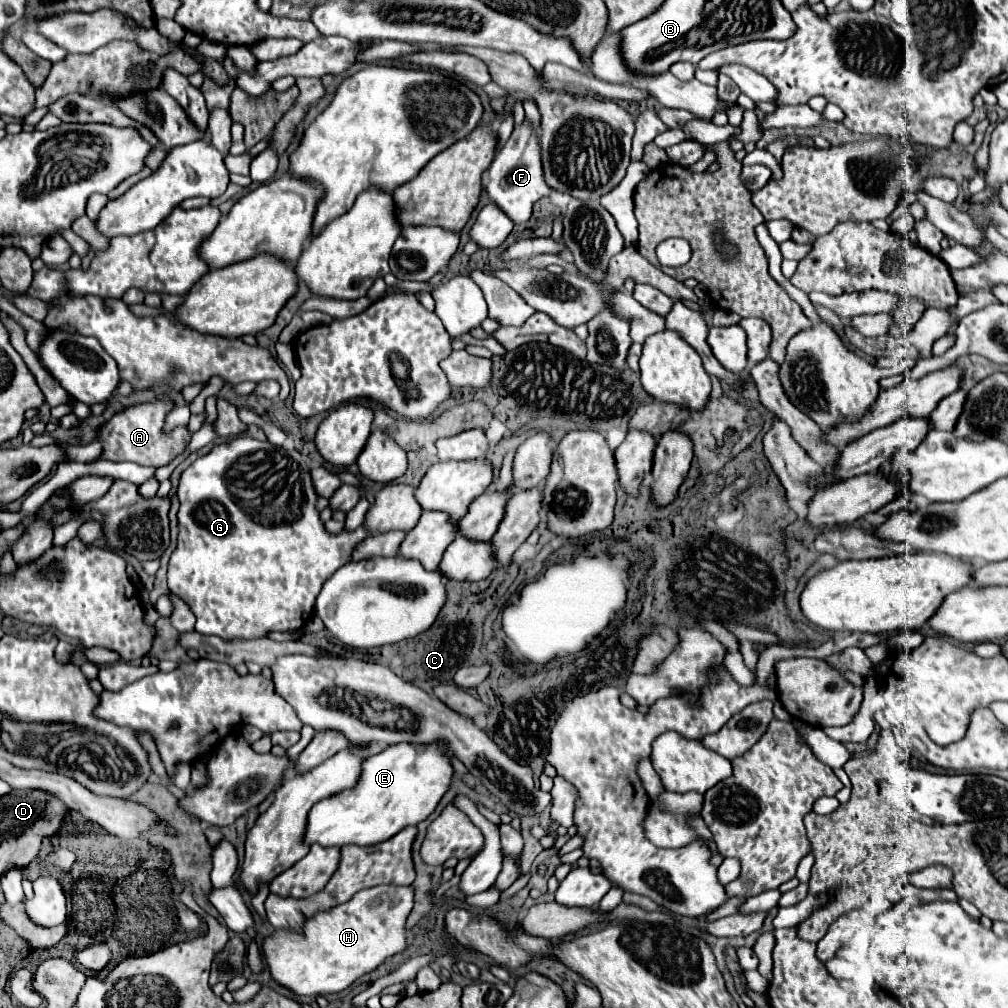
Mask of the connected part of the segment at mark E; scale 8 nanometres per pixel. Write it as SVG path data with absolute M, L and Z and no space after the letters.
M389 745L383 753L365 759L361 779L357 779L351 789L339 791L337 795L313 805L307 817L303 843L319 843L323 847L365 847L387 841L407 825L425 821L435 811L451 783L451 775L453 767L449 763L449 755L437 745Z

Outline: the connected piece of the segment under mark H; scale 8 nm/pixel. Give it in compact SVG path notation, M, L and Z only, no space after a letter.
M379 885L359 891L351 901L317 913L303 927L303 935L289 931L275 931L263 939L263 955L273 981L295 995L331 995L347 989L361 975L373 971L387 957L405 949L405 921L413 907L413 887Z

